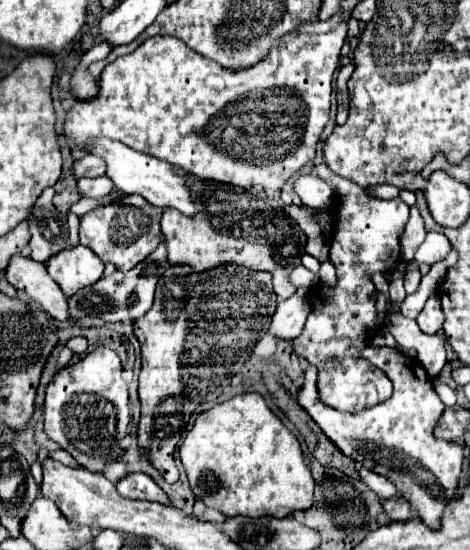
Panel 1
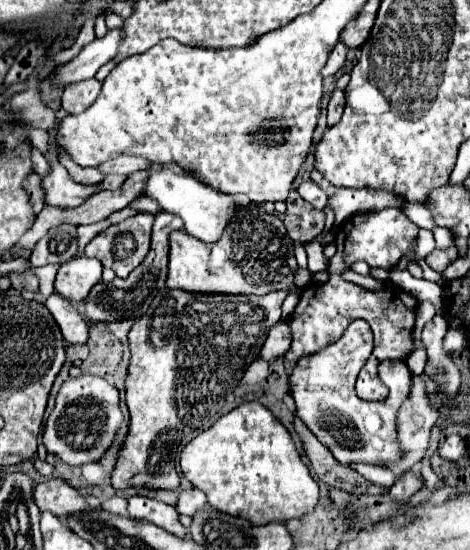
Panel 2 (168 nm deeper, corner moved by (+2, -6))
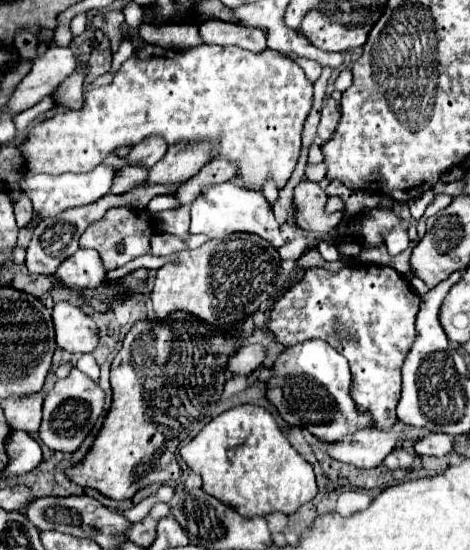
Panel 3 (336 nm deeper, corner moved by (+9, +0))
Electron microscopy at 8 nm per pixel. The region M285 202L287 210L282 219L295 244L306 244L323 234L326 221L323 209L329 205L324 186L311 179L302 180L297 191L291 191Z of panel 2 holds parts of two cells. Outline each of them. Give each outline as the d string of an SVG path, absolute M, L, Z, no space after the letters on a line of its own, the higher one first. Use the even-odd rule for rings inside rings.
M311 179L306 181L302 180L297 191L298 195L314 209L323 210L326 208L326 205L329 205L329 198L324 191L324 186L315 184Z
M291 191L285 202L287 210L282 219L288 236L295 244L306 244L323 234L326 221L323 210L311 207L298 195L298 191Z

